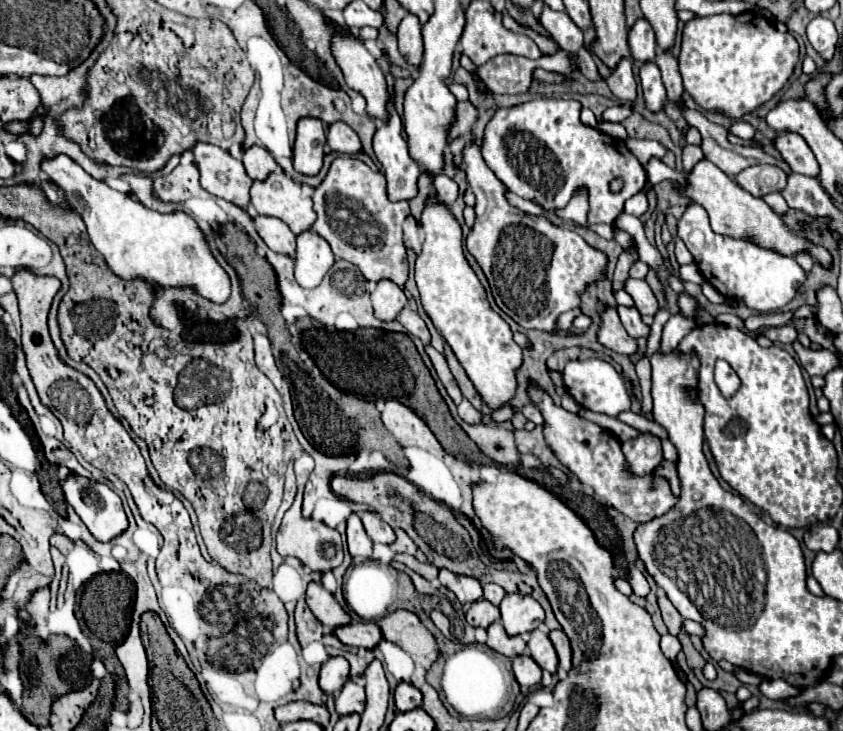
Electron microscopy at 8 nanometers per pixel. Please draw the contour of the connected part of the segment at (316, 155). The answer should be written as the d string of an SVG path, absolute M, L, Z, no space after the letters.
M302 118L298 122L298 134L294 144L294 168L300 174L316 176L324 162L326 132L320 120Z

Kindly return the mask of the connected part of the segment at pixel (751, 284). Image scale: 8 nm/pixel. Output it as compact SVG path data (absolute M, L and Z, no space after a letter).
M690 204L686 208L678 222L678 236L692 252L694 262L708 284L712 284L722 296L732 298L738 304L754 308L762 314L786 306L796 296L798 286L802 286L806 280L804 270L794 258L764 250L752 242L740 242L736 238L712 232L708 212L700 204Z

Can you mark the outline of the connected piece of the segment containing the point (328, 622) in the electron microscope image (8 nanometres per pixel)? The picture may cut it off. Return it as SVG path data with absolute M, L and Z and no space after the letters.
M312 582L308 586L306 592L306 602L312 610L312 614L328 628L328 630L336 630L340 626L346 626L352 622L350 614L336 602L336 598L326 592L326 588L322 584Z

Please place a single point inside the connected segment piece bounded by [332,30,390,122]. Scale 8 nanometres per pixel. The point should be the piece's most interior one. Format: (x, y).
(362, 74)

